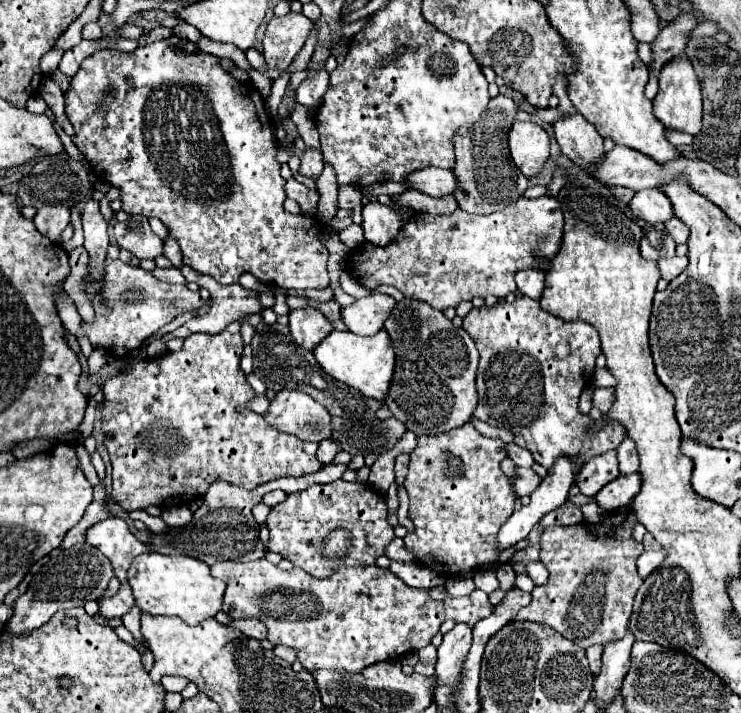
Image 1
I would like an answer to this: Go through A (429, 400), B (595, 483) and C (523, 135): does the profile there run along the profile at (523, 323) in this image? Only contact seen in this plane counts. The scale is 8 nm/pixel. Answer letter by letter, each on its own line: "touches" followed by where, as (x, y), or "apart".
A: touches (476, 368)
B: touches (597, 455)
C: apart

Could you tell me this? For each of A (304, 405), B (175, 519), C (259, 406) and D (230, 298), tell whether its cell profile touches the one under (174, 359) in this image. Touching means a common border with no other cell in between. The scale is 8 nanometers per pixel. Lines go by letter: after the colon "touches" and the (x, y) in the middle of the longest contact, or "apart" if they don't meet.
A: touches (280, 430)
B: touches (174, 505)
C: touches (251, 409)
D: touches (213, 333)

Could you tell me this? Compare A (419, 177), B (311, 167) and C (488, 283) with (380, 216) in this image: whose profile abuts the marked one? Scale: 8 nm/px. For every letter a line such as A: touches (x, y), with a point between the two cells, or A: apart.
A: apart
B: apart
C: touches (387, 243)

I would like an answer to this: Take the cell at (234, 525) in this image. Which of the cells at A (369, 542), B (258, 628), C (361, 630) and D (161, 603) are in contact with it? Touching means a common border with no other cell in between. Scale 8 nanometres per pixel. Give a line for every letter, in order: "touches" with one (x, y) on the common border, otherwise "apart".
A: touches (313, 485)
B: apart
C: touches (236, 561)
D: touches (182, 554)

